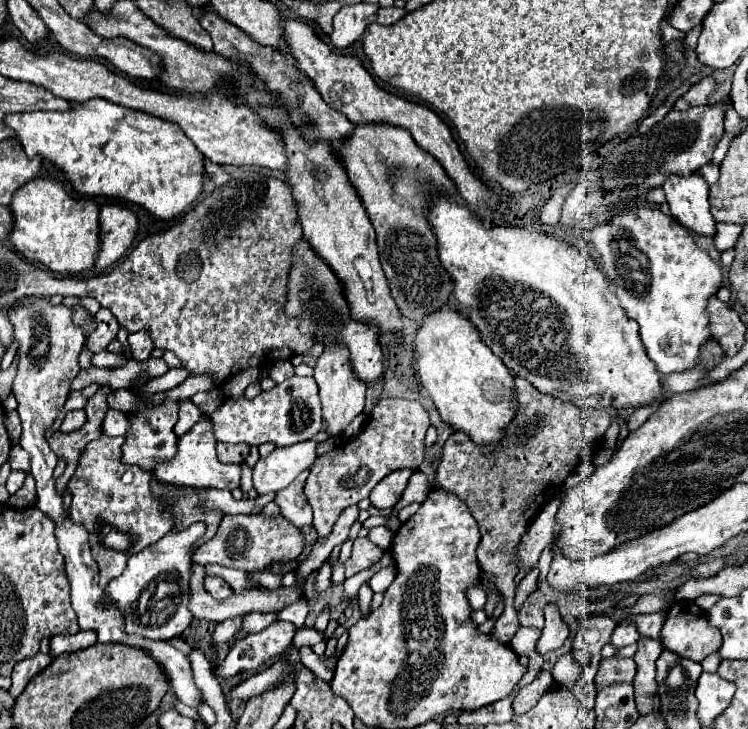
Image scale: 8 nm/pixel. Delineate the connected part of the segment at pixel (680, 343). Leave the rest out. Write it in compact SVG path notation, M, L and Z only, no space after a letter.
M626 205L624 209L612 211L612 217L590 229L594 249L600 253L602 271L614 283L616 297L626 313L638 321L640 339L646 347L648 357L656 363L658 371L668 375L672 371L686 371L698 359L698 347L712 337L708 329L706 301L720 287L720 267L708 257L706 251L698 249L688 229L684 229L670 215L650 209L644 205Z

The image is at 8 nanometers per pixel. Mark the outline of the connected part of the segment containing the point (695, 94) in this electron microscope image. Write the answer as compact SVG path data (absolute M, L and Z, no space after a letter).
M704 77L702 81L694 83L676 103L674 103L674 109L676 111L686 111L694 105L704 105L708 95L714 91L714 79L712 77Z

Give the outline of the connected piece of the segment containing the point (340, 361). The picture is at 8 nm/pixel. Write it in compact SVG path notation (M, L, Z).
M330 347L318 357L318 363L314 367L314 379L320 387L322 417L326 423L326 433L330 437L336 437L354 421L356 415L362 413L366 385L358 377L352 375L352 371L348 367L348 349L342 349L342 347L338 347L338 349Z

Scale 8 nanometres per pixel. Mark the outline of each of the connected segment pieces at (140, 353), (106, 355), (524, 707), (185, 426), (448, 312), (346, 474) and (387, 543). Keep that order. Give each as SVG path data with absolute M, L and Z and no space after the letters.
M144 331L132 333L132 335L128 337L128 343L130 343L130 349L132 349L132 353L134 353L134 359L146 359L146 357L150 355L150 351L154 349L152 339L150 339Z
M102 351L102 353L94 355L92 363L94 363L94 367L122 367L122 365L126 365L126 357L122 353Z
M542 671L528 687L524 687L518 695L516 695L516 701L514 701L514 711L516 713L526 713L530 711L538 701L540 697L546 693L546 689L554 683L554 677L550 671Z
M180 401L180 419L176 423L176 433L186 433L200 419L200 415L200 409L192 401Z
M444 305L436 313L424 317L420 329L414 335L414 367L422 387L430 393L440 417L452 425L452 429L468 433L476 443L488 445L502 439L502 429L516 415L516 393L514 393L514 377L506 369L506 365L484 345L478 329L462 317L458 311Z
M380 399L370 413L366 429L352 439L352 443L342 443L330 453L318 457L310 467L304 485L306 501L314 511L316 533L320 537L328 535L340 511L368 497L376 483L392 471L402 467L416 471L424 461L424 437L428 427L428 413L420 403L408 399Z
M384 526L374 527L369 530L368 538L384 550L391 547L394 533Z

